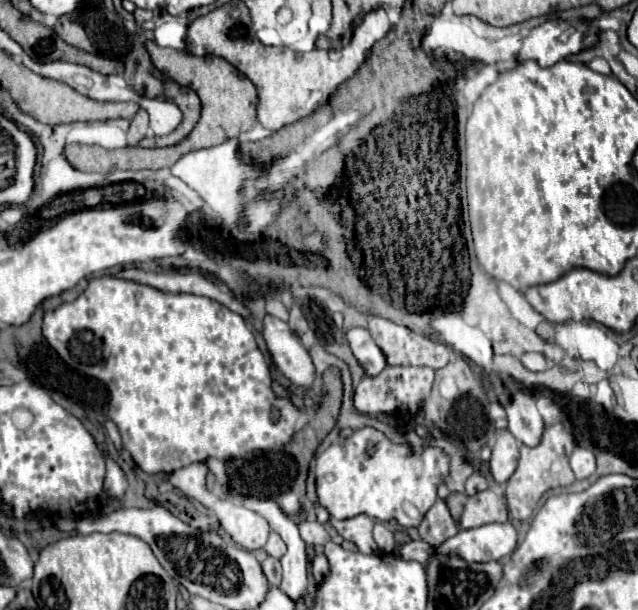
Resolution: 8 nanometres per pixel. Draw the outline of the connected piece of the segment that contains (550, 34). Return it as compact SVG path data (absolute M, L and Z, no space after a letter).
M548 20L530 30L530 34L524 38L520 52L516 54L516 60L536 60L540 66L552 66L566 56L578 54L580 50L590 48L598 42L596 34L588 38L582 38L582 34L584 20Z

